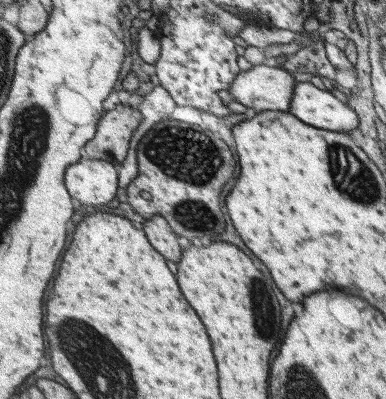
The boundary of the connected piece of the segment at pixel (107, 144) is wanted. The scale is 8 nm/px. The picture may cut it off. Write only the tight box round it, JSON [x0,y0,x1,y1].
[86,103,143,166]

